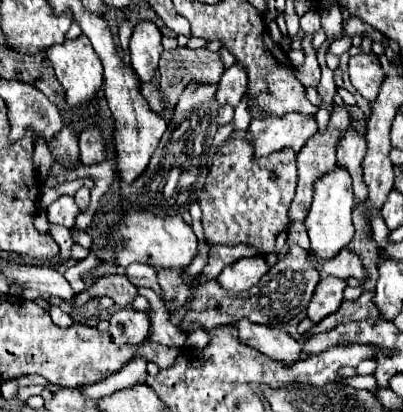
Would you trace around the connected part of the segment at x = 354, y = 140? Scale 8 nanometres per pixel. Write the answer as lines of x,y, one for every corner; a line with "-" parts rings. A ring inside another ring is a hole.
347,127
337,141
337,165
351,173
355,205
361,205
367,197
367,187
363,185
363,171
361,171
365,149
367,149
365,135
359,133
355,127

